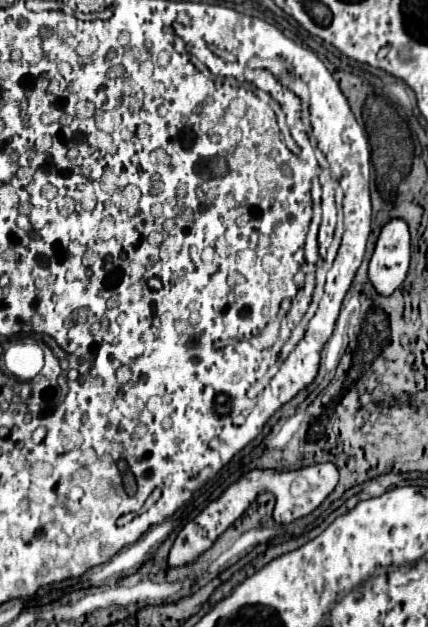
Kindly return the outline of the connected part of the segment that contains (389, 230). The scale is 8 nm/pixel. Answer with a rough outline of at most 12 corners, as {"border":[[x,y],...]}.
{"border":[[390,219],[376,241],[368,279],[392,295],[408,277],[410,231]]}

